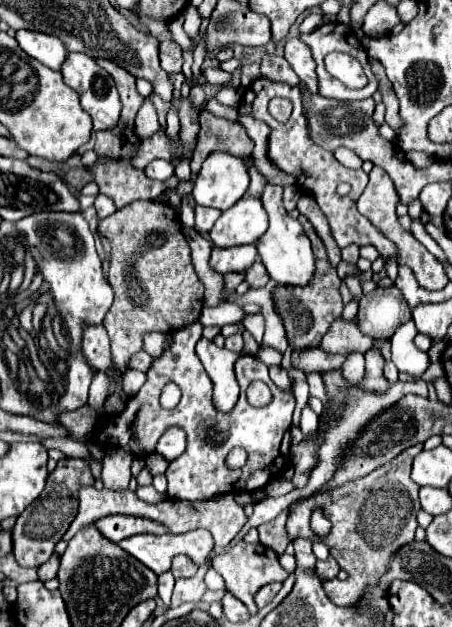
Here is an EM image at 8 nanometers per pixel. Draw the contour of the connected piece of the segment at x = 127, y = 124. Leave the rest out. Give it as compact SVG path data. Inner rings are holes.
M105 58L95 60L95 62L97 62L101 68L105 68L105 70L113 76L113 80L115 80L115 84L117 84L117 90L119 90L119 94L121 94L123 112L121 112L119 124L117 124L113 130L97 132L95 152L101 154L101 156L105 158L105 162L99 162L99 164L95 164L95 166L89 168L89 170L91 170L91 174L95 176L95 184L99 186L99 192L105 194L105 196L109 196L109 198L115 202L115 208L123 208L123 206L127 206L127 204L131 204L131 202L135 202L135 200L153 200L153 198L157 198L157 196L163 194L165 186L173 186L173 188L175 188L179 182L177 182L175 176L173 176L171 180L165 180L165 182L155 182L155 180L149 180L149 178L143 174L143 170L131 168L131 156L137 154L137 148L139 148L139 144L141 144L139 138L137 138L135 132L133 132L133 126L135 126L133 120L135 120L135 114L137 114L143 104L144 97L135 90L135 78L133 78L127 70L123 70L121 66L117 66L117 64L111 62L111 60L105 60Z

